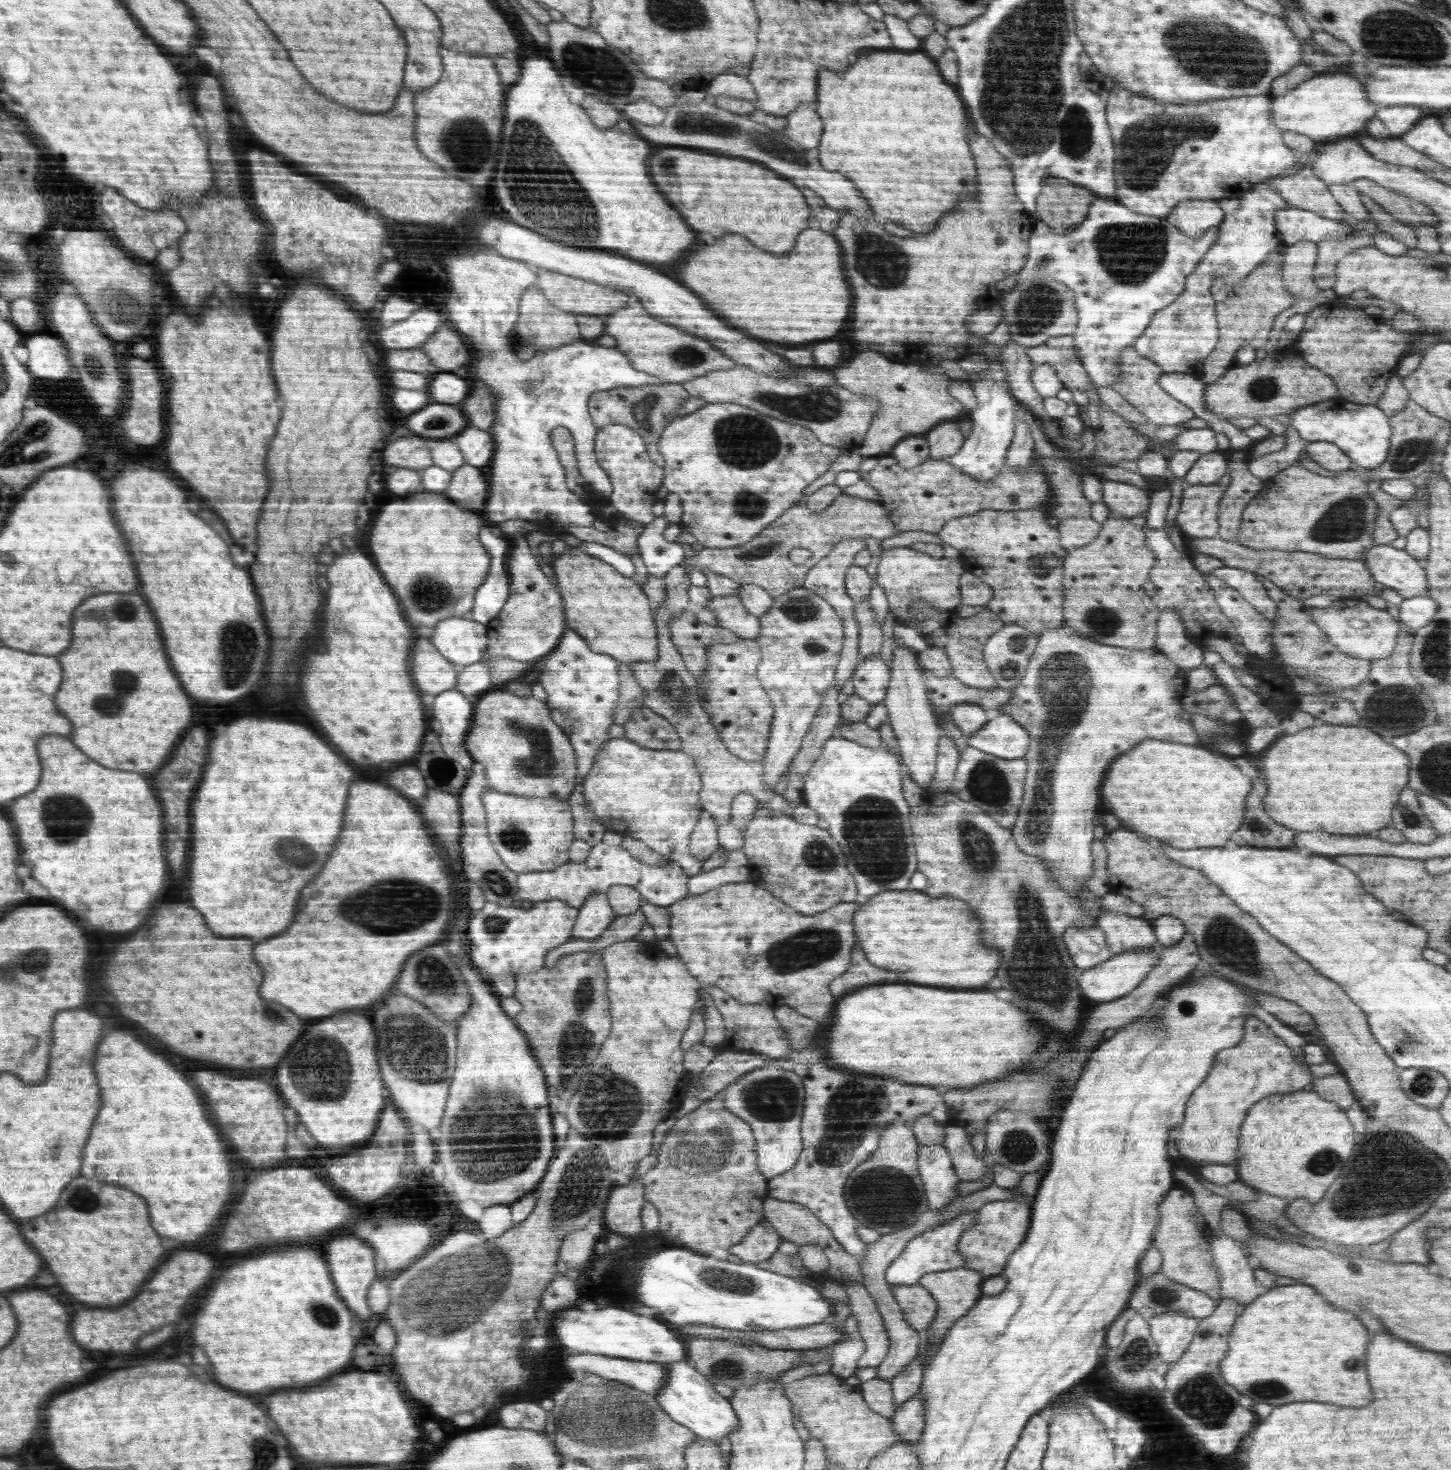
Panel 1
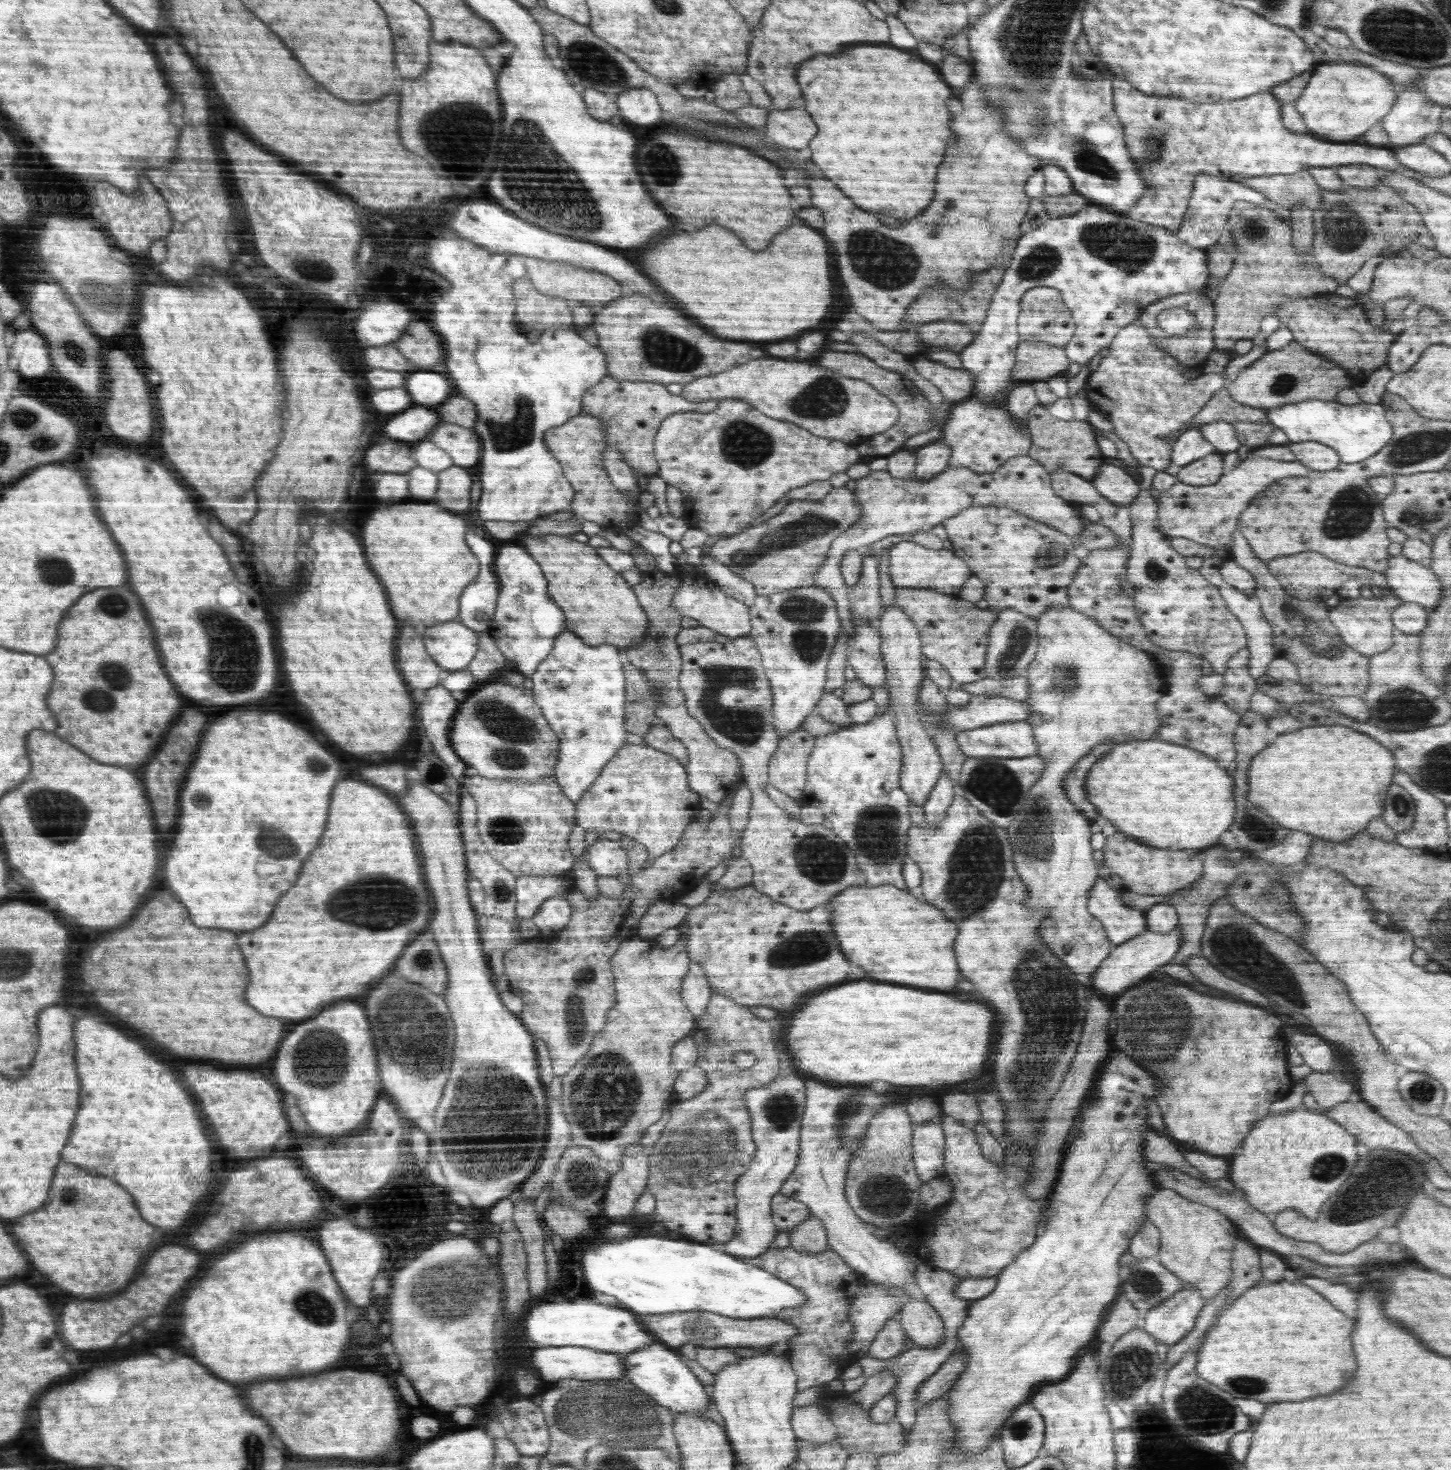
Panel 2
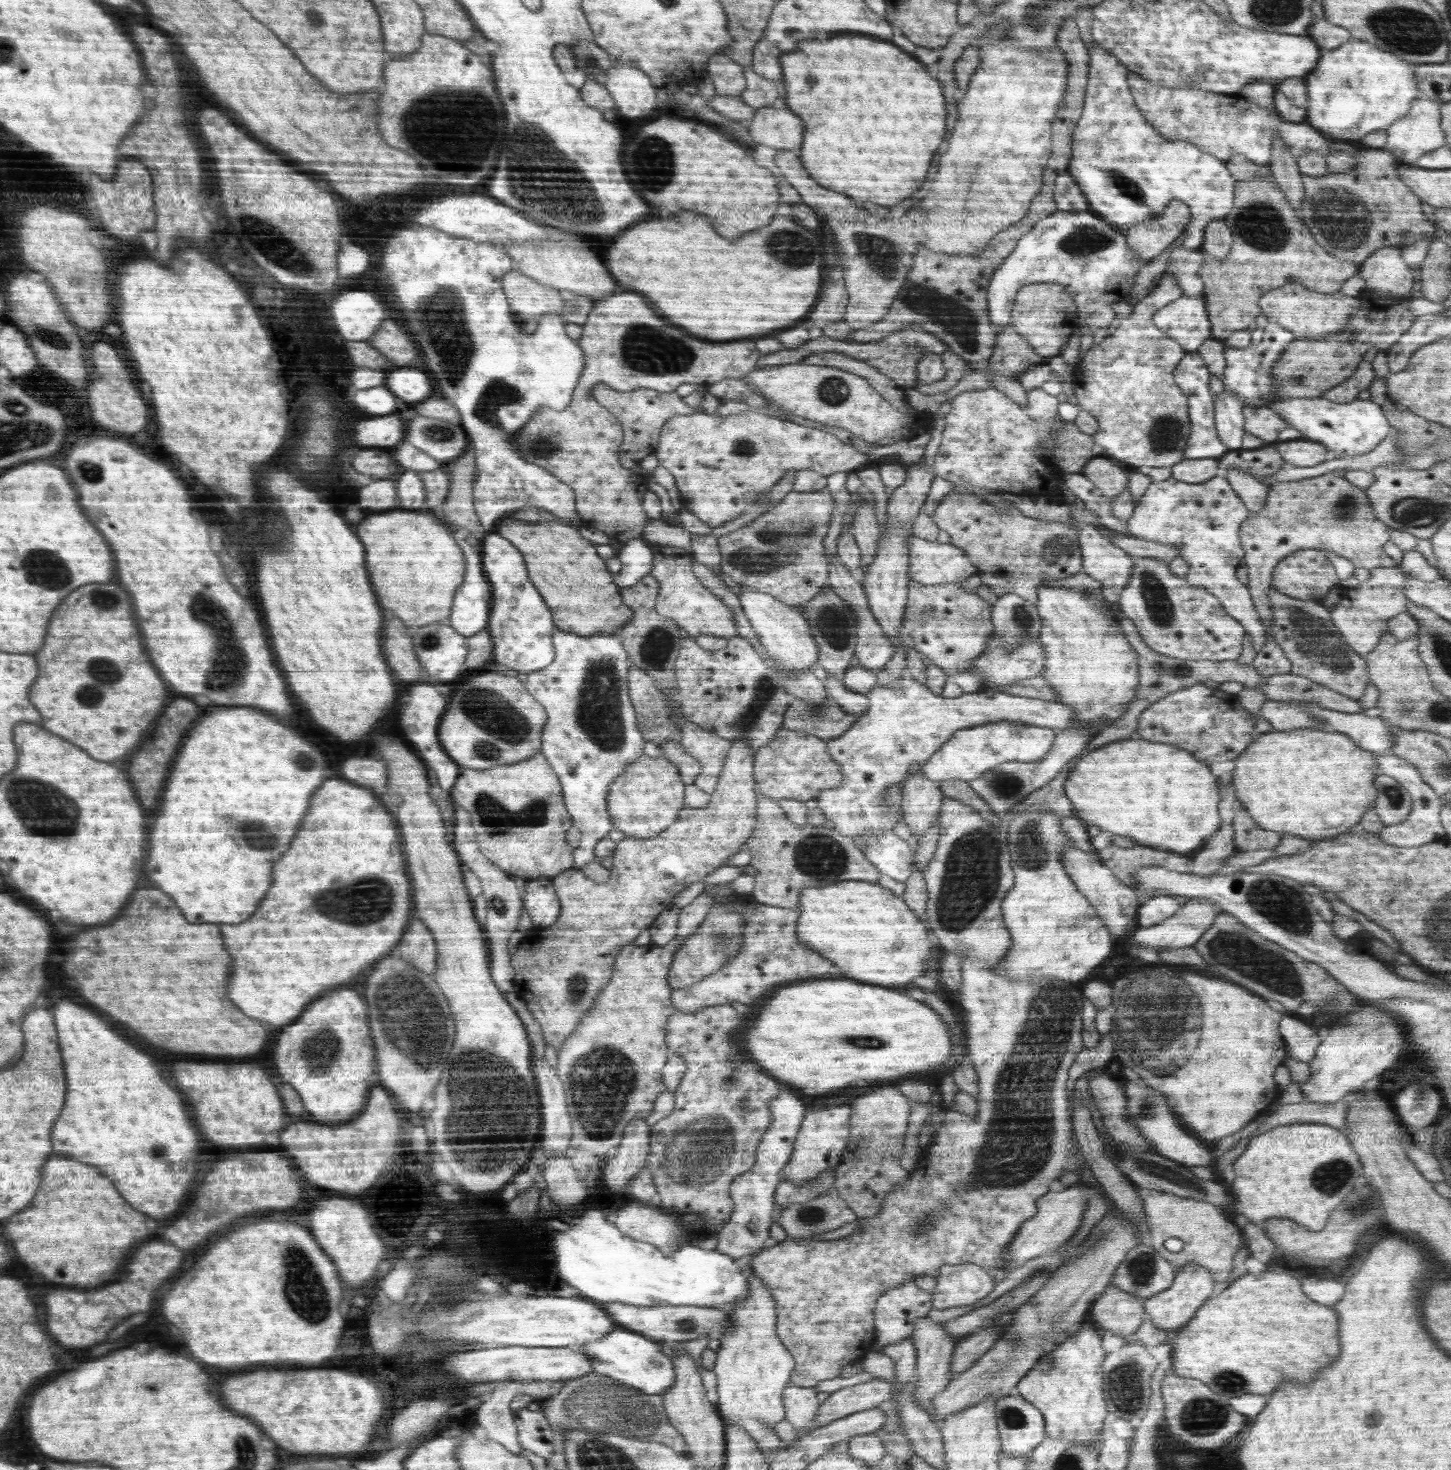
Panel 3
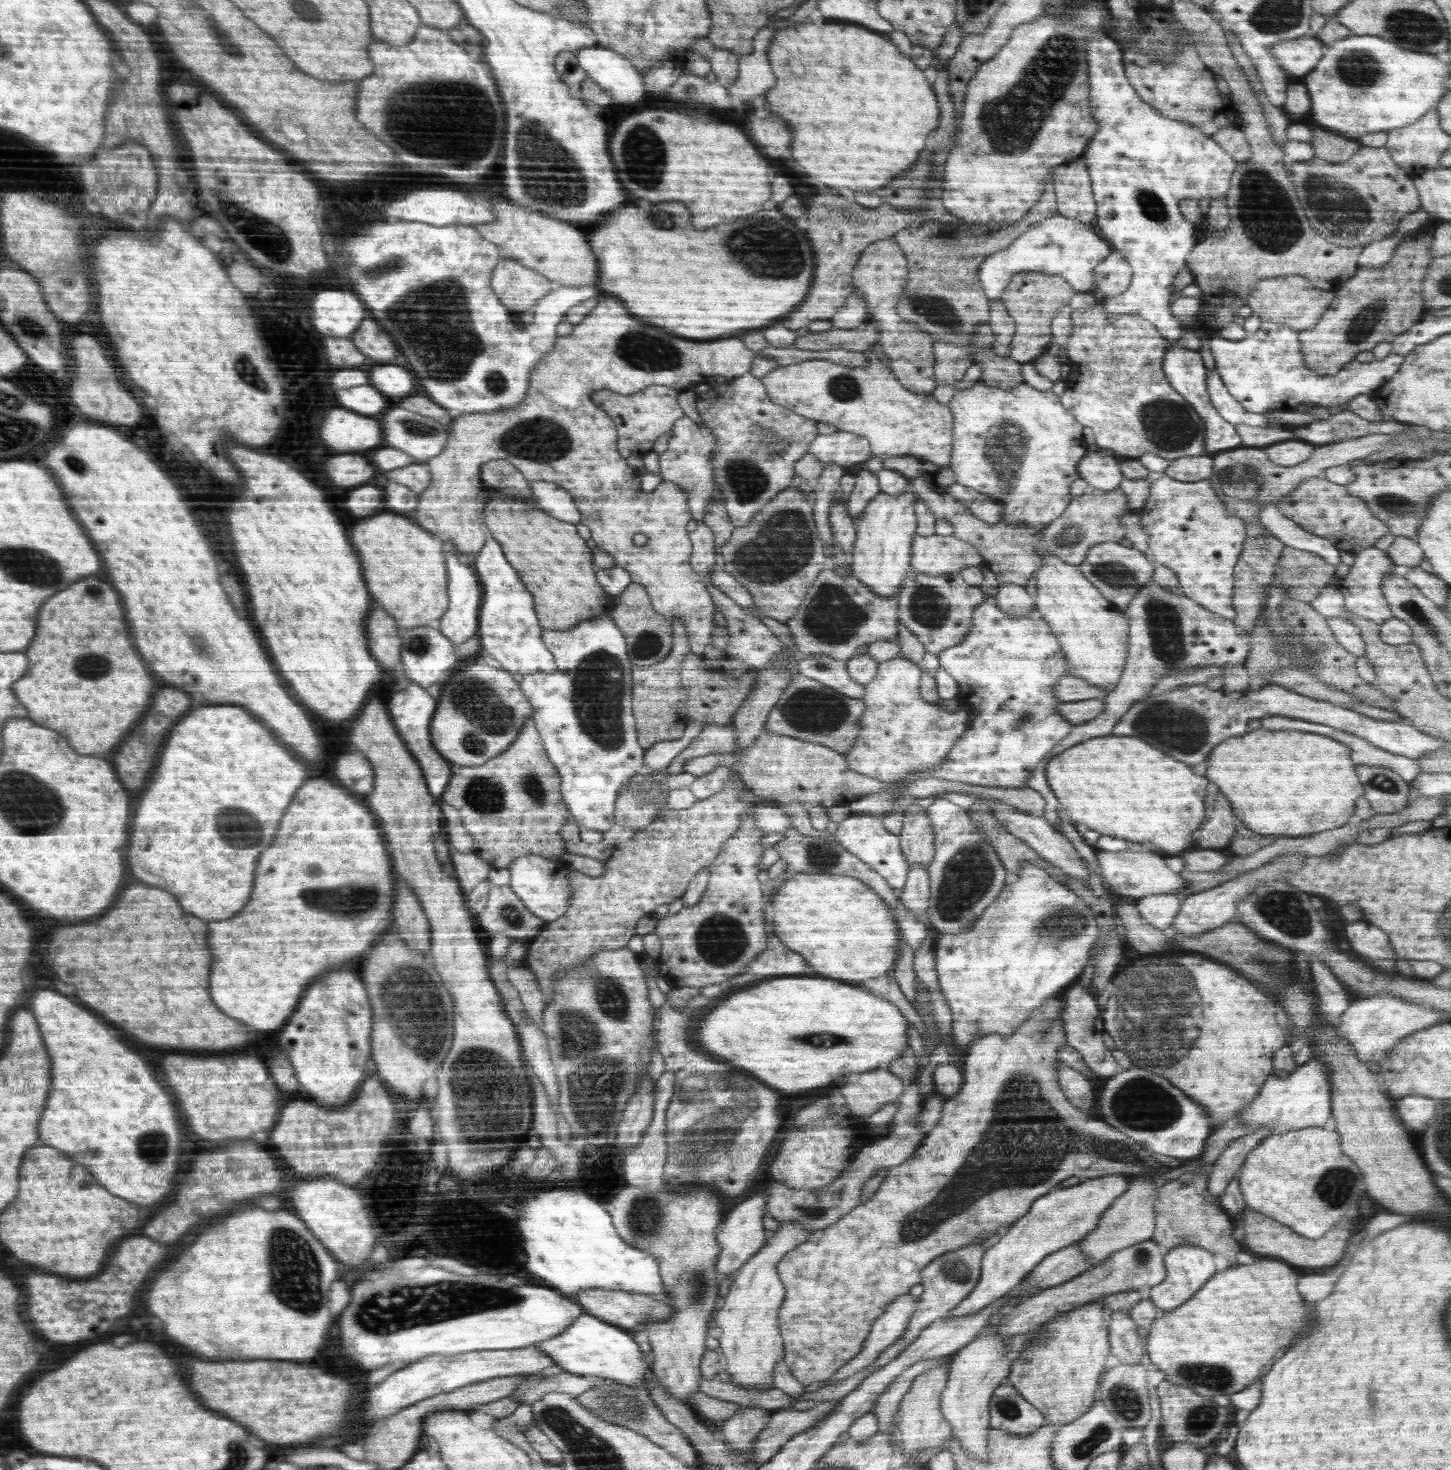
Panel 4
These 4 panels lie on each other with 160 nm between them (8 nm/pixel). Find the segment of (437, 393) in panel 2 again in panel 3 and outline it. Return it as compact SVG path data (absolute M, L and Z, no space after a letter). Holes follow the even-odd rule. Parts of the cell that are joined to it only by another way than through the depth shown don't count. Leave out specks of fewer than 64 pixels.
M398 368L390 372L386 376L385 387L406 402L422 402L437 394L437 389L432 386L430 378L422 370L416 370L416 368Z

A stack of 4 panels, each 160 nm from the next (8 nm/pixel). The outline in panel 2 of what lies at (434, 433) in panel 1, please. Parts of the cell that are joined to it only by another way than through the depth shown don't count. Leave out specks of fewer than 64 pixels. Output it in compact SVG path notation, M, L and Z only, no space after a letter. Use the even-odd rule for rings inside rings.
M417 405L418 408L406 409L406 412L394 416L384 424L382 436L390 440L400 441L422 441L425 436L440 422L441 417L433 408L424 408L424 405Z

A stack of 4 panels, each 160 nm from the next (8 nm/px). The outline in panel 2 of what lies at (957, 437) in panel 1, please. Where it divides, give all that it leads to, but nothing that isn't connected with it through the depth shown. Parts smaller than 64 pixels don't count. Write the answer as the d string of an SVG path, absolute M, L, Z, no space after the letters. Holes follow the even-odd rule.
M934 440L915 450L916 464L913 475L917 480L930 480L949 466L952 446L948 442Z

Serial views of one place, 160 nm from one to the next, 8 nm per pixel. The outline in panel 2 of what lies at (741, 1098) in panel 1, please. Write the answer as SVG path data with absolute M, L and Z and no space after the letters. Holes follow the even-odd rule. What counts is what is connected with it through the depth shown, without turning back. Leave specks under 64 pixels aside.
M786 1072L779 1075L770 1084L762 1088L751 1089L745 1093L744 1103L753 1115L754 1142L757 1142L757 1156L754 1157L753 1164L748 1172L737 1182L736 1197L738 1198L737 1214L737 1236L730 1242L722 1243L722 1250L726 1254L735 1257L743 1256L748 1258L761 1257L770 1248L770 1242L776 1238L776 1221L772 1216L772 1201L781 1191L781 1186L789 1178L797 1163L799 1153L799 1132L802 1125L802 1117L805 1109L806 1086L796 1074Z

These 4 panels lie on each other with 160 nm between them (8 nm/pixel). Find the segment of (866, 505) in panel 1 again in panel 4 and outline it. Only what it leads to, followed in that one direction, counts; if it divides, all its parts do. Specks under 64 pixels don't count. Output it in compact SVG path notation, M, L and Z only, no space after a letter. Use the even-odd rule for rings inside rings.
M790 486L766 504L749 525L735 528L721 548L725 571L752 595L765 616L781 623L797 613L813 582L828 565L824 542L813 519L815 509L814 494Z

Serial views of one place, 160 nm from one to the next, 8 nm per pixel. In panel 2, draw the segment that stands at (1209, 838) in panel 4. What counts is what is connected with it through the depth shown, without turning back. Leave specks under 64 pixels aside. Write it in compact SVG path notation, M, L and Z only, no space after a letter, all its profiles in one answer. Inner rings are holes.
M1216 845L1210 848L1197 852L1203 864L1203 873L1201 879L1196 881L1190 888L1182 889L1177 893L1172 893L1166 896L1162 895L1147 895L1140 893L1132 893L1123 891L1121 897L1125 905L1146 912L1152 908L1156 903L1168 902L1177 910L1177 917L1179 918L1178 927L1181 928L1181 945L1176 953L1176 956L1170 962L1176 964L1185 964L1186 959L1191 956L1200 955L1201 938L1205 932L1207 916L1210 910L1210 905L1214 904L1216 900L1226 896L1225 888L1230 884L1239 874L1235 871L1233 864L1228 860L1230 852L1223 845Z

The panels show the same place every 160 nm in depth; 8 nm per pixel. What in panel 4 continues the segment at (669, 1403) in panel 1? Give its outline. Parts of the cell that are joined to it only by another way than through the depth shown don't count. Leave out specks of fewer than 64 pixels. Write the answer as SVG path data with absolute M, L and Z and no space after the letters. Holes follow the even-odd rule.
M584 1313L578 1317L564 1334L558 1334L556 1338L536 1345L536 1350L549 1354L561 1371L589 1377L602 1377L612 1381L618 1381L624 1385L645 1386L645 1378L652 1373L648 1362L642 1360L642 1352L638 1350L638 1344L630 1338L630 1334L624 1332L624 1328L616 1328L606 1324L602 1319Z

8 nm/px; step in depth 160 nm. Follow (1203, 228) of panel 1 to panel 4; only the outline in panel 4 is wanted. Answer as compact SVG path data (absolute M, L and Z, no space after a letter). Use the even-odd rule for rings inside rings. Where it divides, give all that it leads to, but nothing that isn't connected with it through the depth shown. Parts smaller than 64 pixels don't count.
M1095 35L1086 40L1086 58L1089 66L1089 95L1091 113L1099 122L1099 129L1088 141L1082 154L1088 166L1093 197L1097 202L1097 217L1094 227L1114 252L1124 253L1132 278L1130 286L1118 297L1109 297L1105 302L1108 316L1138 314L1151 322L1162 336L1175 340L1180 324L1170 314L1172 290L1175 290L1176 275L1186 268L1188 254L1197 244L1194 238L1195 223L1188 222L1180 212L1179 204L1184 199L1212 201L1228 192L1231 176L1237 162L1212 138L1197 126L1182 119L1165 117L1157 108L1144 102L1125 75L1123 46L1112 37Z

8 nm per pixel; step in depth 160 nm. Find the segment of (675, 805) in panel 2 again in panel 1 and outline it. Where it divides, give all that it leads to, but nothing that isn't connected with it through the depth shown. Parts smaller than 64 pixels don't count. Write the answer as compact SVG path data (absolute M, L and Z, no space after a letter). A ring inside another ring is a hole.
M626 738L610 739L597 754L596 764L584 781L583 797L588 799L589 808L610 831L642 841L659 856L666 856L678 863L688 876L701 872L703 861L690 853L690 834L700 818L702 805L700 794L704 788L701 772L695 759L684 752L653 750Z

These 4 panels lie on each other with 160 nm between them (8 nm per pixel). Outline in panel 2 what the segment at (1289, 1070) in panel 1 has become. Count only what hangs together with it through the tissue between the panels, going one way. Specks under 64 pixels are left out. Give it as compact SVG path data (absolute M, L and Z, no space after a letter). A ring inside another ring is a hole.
M1154 975L1122 992L1114 1002L1118 1026L1111 1046L1128 1054L1138 1066L1150 1070L1160 1084L1164 1082L1164 1098L1162 1092L1158 1092L1155 1101L1162 1110L1167 1135L1172 1134L1173 1140L1182 1142L1179 1146L1219 1157L1232 1155L1255 1122L1267 1116L1268 1108L1276 1100L1286 1098L1293 1089L1294 1080L1288 1073L1290 1066L1286 1061L1288 1040L1282 1021L1264 1007L1210 996L1188 986L1198 985Z

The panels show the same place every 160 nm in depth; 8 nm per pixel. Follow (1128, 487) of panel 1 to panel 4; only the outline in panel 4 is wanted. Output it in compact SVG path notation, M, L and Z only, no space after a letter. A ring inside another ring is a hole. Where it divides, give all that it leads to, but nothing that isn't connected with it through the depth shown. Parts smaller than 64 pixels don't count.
M1098 449L1087 453L1077 464L1079 477L1088 484L1089 489L1111 491L1119 487L1123 474L1115 456L1111 453Z

